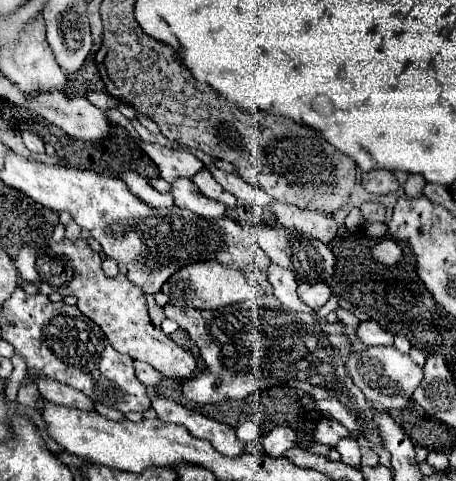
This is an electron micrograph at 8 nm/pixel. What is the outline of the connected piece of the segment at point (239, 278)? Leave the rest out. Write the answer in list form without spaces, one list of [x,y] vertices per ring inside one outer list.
[[[192,262],[178,270],[164,286],[162,292],[172,296],[172,304],[186,304],[200,310],[212,310],[226,304],[242,302],[250,294],[250,282],[244,272],[234,270],[230,266],[222,266],[220,262]]]

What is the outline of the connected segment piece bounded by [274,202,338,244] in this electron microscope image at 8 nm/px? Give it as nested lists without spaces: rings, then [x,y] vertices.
[[[274,202],[274,214],[284,228],[310,234],[324,244],[332,242],[338,232],[338,224],[330,214],[302,210],[298,206],[290,206],[284,202]]]

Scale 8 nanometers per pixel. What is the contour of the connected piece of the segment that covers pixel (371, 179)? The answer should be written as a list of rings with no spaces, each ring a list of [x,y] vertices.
[[[372,170],[368,174],[362,174],[362,186],[370,192],[370,194],[390,194],[398,190],[398,180],[390,170]]]

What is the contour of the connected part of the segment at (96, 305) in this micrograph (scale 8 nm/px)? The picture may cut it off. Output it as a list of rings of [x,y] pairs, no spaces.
[[[46,238],[46,252],[64,256],[72,268],[74,268],[74,278],[66,282],[64,286],[42,286],[42,294],[52,294],[58,292],[62,296],[74,294],[78,298],[78,308],[84,316],[88,316],[92,322],[96,322],[102,332],[106,334],[108,342],[112,344],[114,350],[128,354],[134,360],[142,360],[150,366],[154,366],[158,372],[162,372],[168,378],[190,378],[196,372],[196,360],[192,354],[188,354],[184,348],[180,348],[176,342],[172,342],[160,328],[156,328],[148,316],[146,308],[146,294],[142,292],[140,286],[134,286],[122,272],[118,272],[116,278],[108,278],[102,272],[102,258],[96,250],[90,248],[90,244],[84,238],[78,240],[68,240],[64,238],[62,242],[54,242],[52,238]]]

